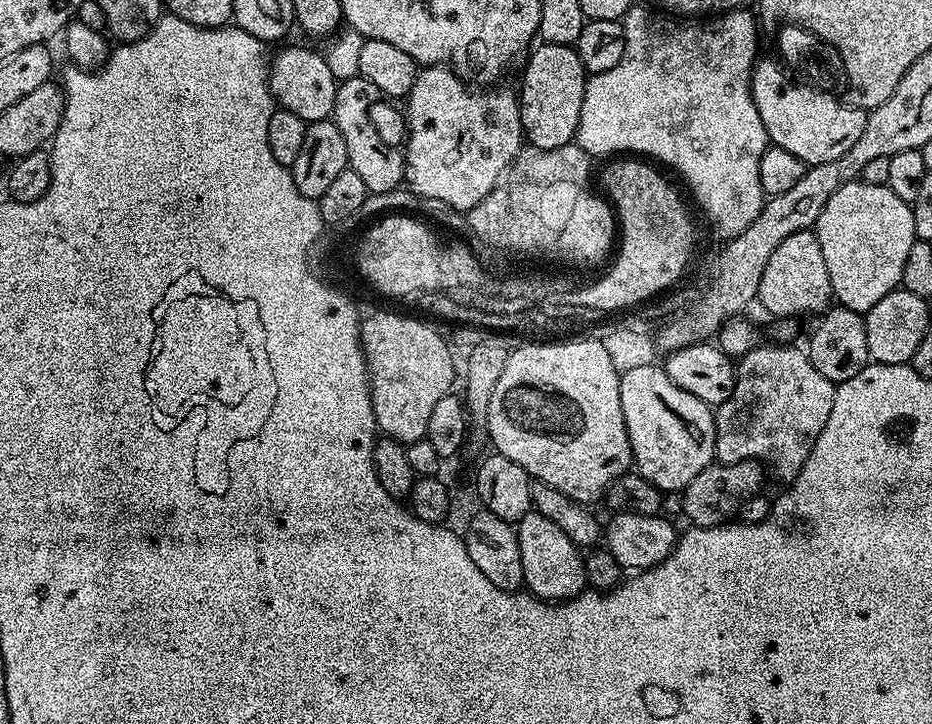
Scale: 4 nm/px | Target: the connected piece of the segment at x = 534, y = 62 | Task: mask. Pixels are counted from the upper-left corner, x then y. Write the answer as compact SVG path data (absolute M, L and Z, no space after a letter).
M537 43L527 53L522 67L524 77L518 87L518 99L524 140L531 147L542 150L554 150L558 146L573 143L578 130L578 118L582 114L582 98L588 85L584 63L575 47Z

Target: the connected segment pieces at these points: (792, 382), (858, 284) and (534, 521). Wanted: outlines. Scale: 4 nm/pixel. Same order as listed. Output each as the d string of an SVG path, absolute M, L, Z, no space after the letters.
M771 343L739 357L734 394L714 412L716 460L721 464L758 460L771 471L773 468L778 479L791 482L802 470L822 426L826 426L838 388L810 362L803 347Z
M861 178L834 190L818 214L814 231L839 307L863 314L901 287L902 266L916 241L914 214L912 205L898 198L887 184L868 184Z
M538 511L527 512L514 528L514 543L520 548L520 561L524 575L523 587L538 600L563 602L585 591L584 556L550 518Z

